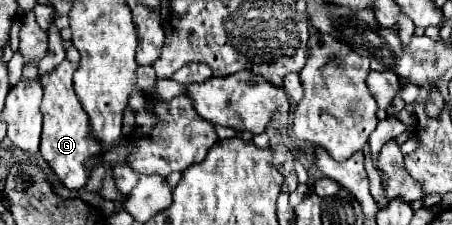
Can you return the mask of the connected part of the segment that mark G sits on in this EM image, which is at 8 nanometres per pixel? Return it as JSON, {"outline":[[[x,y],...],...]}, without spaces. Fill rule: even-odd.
{"outline":[[[63,61],[51,75],[45,75],[41,79],[43,83],[43,137],[41,137],[41,155],[51,167],[51,171],[57,175],[61,185],[65,185],[71,191],[79,191],[87,185],[91,177],[91,169],[87,167],[87,159],[99,157],[103,149],[99,149],[99,143],[91,133],[87,133],[87,115],[83,113],[83,107],[79,105],[79,99],[73,91],[73,73],[77,69],[77,63]]]}

